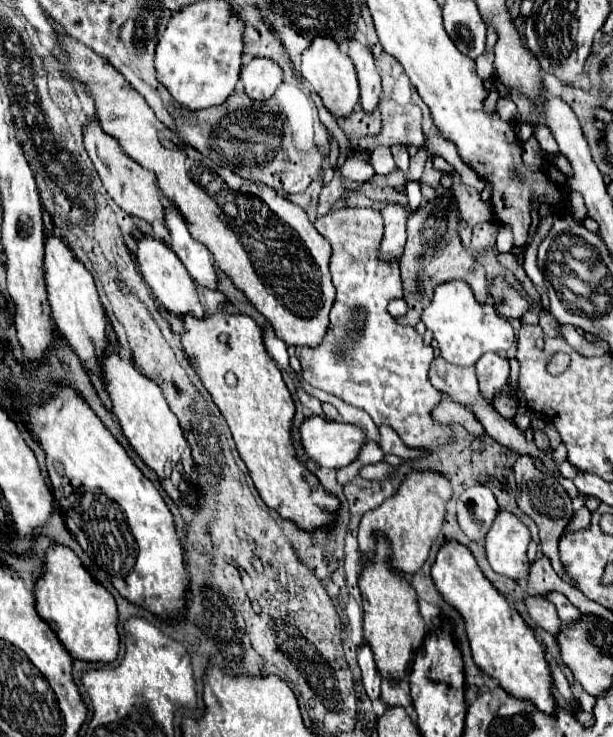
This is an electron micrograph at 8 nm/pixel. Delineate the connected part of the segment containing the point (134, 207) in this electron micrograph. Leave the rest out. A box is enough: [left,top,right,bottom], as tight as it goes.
[84,120,164,224]

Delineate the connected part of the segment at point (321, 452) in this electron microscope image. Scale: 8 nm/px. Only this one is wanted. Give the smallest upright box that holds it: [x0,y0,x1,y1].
[300,416,368,468]

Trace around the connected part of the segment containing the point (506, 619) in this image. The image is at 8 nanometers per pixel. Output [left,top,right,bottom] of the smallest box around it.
[430,540,556,714]

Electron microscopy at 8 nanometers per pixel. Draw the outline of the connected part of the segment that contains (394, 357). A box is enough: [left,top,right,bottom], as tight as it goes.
[296,208,452,448]

